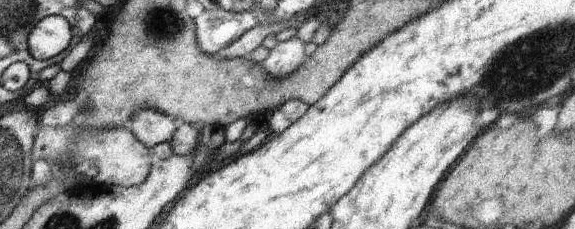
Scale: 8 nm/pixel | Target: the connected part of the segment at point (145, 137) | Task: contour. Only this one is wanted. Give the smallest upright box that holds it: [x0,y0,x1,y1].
[126,109,179,149]

